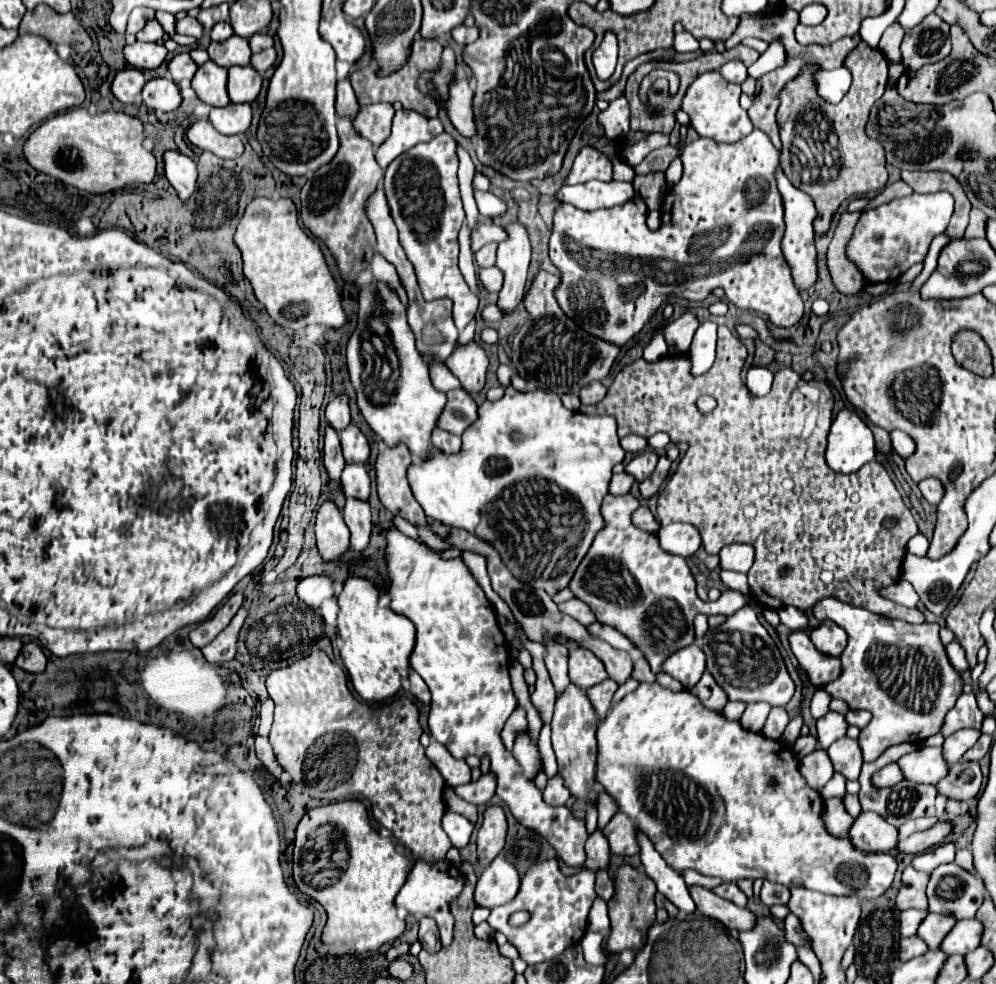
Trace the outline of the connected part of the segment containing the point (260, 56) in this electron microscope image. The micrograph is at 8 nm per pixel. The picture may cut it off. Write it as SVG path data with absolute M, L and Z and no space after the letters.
M271 47L271 49L265 49L265 51L261 51L261 53L255 53L253 57L251 57L251 67L253 69L257 69L261 75L275 63L275 59L277 59L277 53L275 53L275 49Z

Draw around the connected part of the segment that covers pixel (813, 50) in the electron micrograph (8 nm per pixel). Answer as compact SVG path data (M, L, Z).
M857 34L853 37L845 37L835 41L833 45L799 45L795 37L783 37L783 47L787 53L787 59L795 69L801 69L801 61L813 61L819 63L823 69L835 69L845 63L845 57L861 41Z

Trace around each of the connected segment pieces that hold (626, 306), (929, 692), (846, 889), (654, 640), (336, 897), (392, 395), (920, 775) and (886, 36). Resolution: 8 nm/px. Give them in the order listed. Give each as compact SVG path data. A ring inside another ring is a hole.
M753 129L737 143L717 143L703 137L691 141L683 149L683 177L679 185L665 195L663 223L657 231L647 227L648 209L641 197L633 197L635 201L631 199L611 209L591 212L559 203L549 241L549 257L561 271L561 283L555 287L559 307L567 317L587 329L587 333L595 333L595 337L617 345L625 345L637 337L669 295L703 301L717 287L725 291L727 301L737 301L739 309L765 313L777 327L795 325L803 317L803 301L781 251L785 225L783 203L775 185L777 167L779 151L761 129ZM745 193L751 193L751 205Z
M837 597L821 599L811 613L819 621L837 623L849 635L841 662L840 658L823 657L803 630L789 633L791 651L815 687L823 687L829 681L823 691L831 699L845 701L849 709L871 711L873 717L859 735L865 761L875 761L887 747L911 741L913 735L921 733L921 741L925 741L941 731L947 711L961 695L963 679L947 659L945 647L939 641L937 623L911 625L889 621L867 609L843 603ZM833 677L837 679L831 681Z
M639 683L639 687L625 695L621 701L617 701L609 715L599 723L597 727L597 741L599 741L599 757L597 757L597 781L601 783L603 791L611 795L619 807L621 813L631 817L639 829L651 839L653 847L661 853L661 857L675 867L677 871L693 869L701 875L721 877L723 881L739 881L739 879L769 879L775 883L783 883L787 887L791 885L803 885L813 891L821 891L827 895L855 895L859 899L875 899L881 897L893 883L895 871L897 871L897 859L889 853L865 853L853 847L849 837L833 837L827 833L823 823L823 799L821 795L807 785L803 775L799 773L799 763L795 753L783 745L781 741L773 741L769 737L763 737L761 733L753 733L741 727L739 721L729 721L727 717L707 709L693 693L689 691L671 691L661 687L659 683Z
M607 495L603 499L605 529L595 537L589 553L579 565L569 589L577 599L587 601L597 621L611 625L627 635L635 647L647 657L651 671L659 673L663 661L695 641L693 619L697 613L731 616L747 605L749 599L741 592L726 589L714 602L703 603L695 593L695 577L685 559L669 555L659 547L655 533L641 531L633 525L631 515L639 501L631 495Z
M339 801L315 807L305 813L297 831L315 831L321 825L333 825L343 831L349 867L341 873L339 881L323 889L309 889L309 895L319 901L327 911L327 925L323 929L323 943L351 941L357 953L377 951L381 945L397 939L405 931L405 921L399 921L395 909L395 895L403 887L413 861L397 853L391 839L381 837L369 823L367 807L361 801Z
M371 283L361 289L359 295L359 325L353 331L347 343L347 367L351 375L351 383L357 391L357 405L369 423L369 427L389 445L395 447L399 443L407 445L413 457L419 461L427 461L431 455L431 433L437 427L437 421L445 409L447 395L437 391L429 377L429 367L415 349L415 335L407 323L405 307L397 299L397 295L389 287L379 287L379 283Z
M921 747L913 753L903 755L899 767L905 773L905 779L919 783L939 783L949 773L949 763L943 757L941 747Z
M895 23L885 29L885 33L883 33L883 37L881 37L881 43L879 43L879 51L883 51L889 61L901 59L899 45L901 45L901 41L903 41L903 35L905 35L903 29L899 29Z

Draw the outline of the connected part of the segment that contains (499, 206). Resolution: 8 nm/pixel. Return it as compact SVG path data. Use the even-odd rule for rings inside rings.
M475 189L473 193L475 193L475 201L477 201L481 217L491 219L491 217L497 217L497 215L505 213L505 203L499 197L495 197L493 193L479 191L479 189Z

